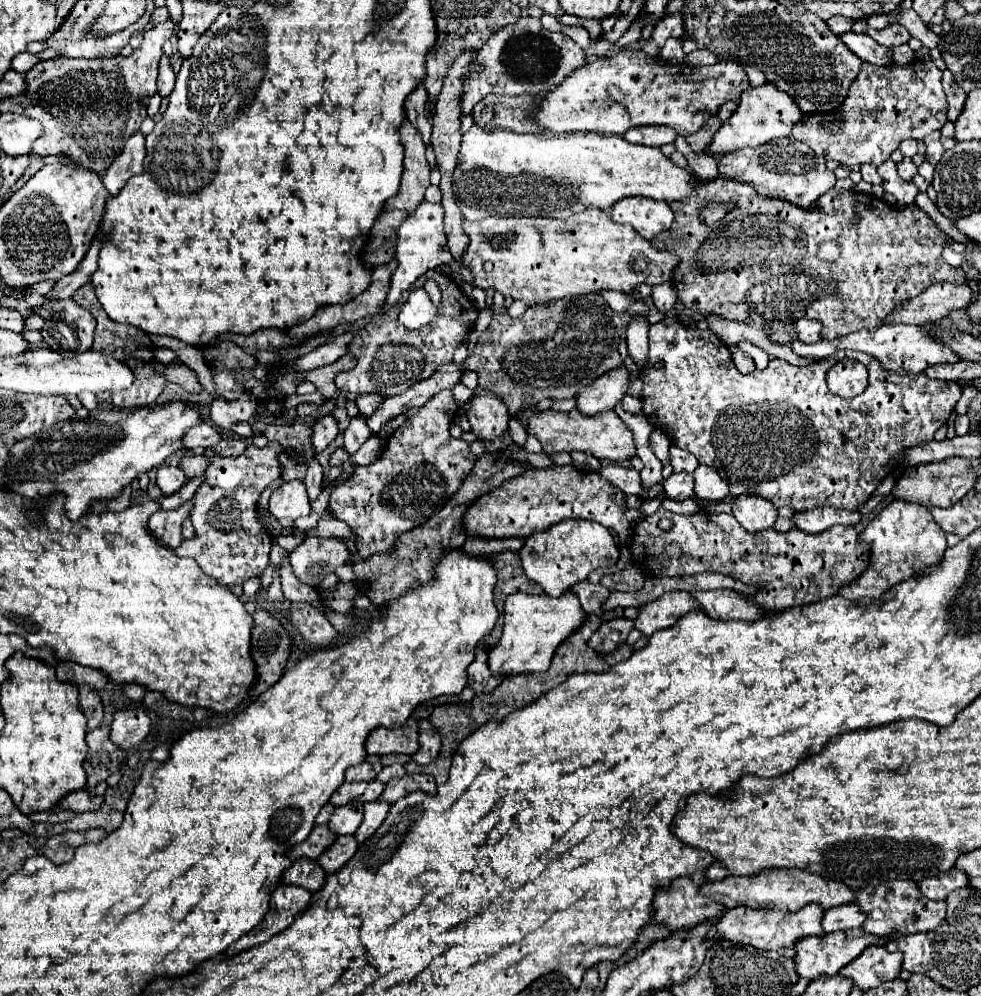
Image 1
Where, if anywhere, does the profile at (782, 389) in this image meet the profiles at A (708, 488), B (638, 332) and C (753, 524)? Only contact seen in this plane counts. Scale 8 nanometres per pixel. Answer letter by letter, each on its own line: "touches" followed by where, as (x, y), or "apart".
A: touches (720, 476)
B: touches (648, 350)
C: touches (758, 496)

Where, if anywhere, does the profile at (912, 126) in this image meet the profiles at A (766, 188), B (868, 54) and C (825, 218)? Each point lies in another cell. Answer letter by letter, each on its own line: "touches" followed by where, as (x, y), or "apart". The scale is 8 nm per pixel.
A: touches (809, 145)
B: touches (877, 65)
C: apart

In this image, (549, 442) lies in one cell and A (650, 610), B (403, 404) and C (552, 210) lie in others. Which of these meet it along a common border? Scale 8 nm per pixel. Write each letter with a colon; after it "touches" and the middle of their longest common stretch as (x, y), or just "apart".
A: apart
B: touches (523, 410)
C: apart

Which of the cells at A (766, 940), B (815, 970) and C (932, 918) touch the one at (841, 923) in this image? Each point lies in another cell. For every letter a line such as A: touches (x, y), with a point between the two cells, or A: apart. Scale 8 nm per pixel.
A: touches (821, 924)
B: touches (844, 929)
C: touches (862, 910)

